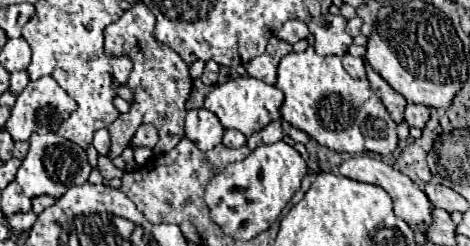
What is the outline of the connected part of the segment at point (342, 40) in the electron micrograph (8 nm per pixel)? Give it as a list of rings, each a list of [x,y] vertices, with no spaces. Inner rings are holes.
[[[318,16],[308,22],[310,36],[308,42],[320,56],[336,54],[342,56],[348,52],[352,44],[352,36],[346,32],[346,18],[344,16]]]

